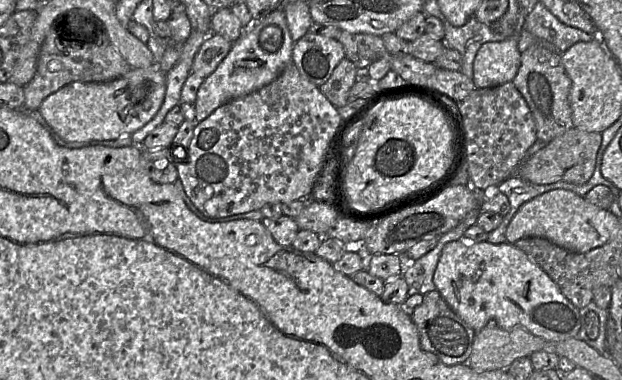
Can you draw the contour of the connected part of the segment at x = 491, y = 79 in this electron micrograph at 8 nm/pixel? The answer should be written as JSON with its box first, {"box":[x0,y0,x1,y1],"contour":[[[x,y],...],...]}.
{"box":[473,38,521,89],"contour":[[[516,38],[484,43],[473,65],[473,81],[477,89],[494,88],[512,82],[521,64]]]}

